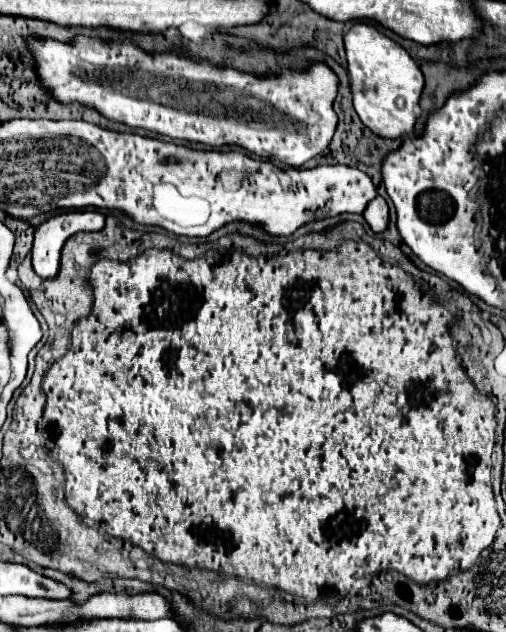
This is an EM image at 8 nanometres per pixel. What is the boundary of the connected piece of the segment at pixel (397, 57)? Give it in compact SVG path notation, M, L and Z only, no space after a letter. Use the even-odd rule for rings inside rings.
M355 22L351 26L345 36L345 52L353 106L361 122L383 138L403 138L409 134L415 126L413 108L417 106L423 90L423 74L409 52L369 22ZM397 104L403 104L403 110L399 110Z

